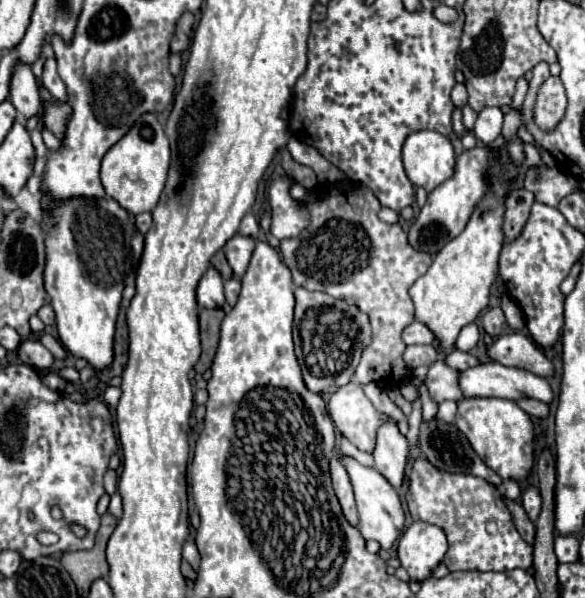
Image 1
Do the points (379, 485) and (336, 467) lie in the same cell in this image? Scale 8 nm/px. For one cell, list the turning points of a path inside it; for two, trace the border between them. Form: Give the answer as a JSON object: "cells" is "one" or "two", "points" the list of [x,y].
{"cells":"two","points":[[338,455],[339,460],[348,472],[353,487],[359,515],[357,528]]}

